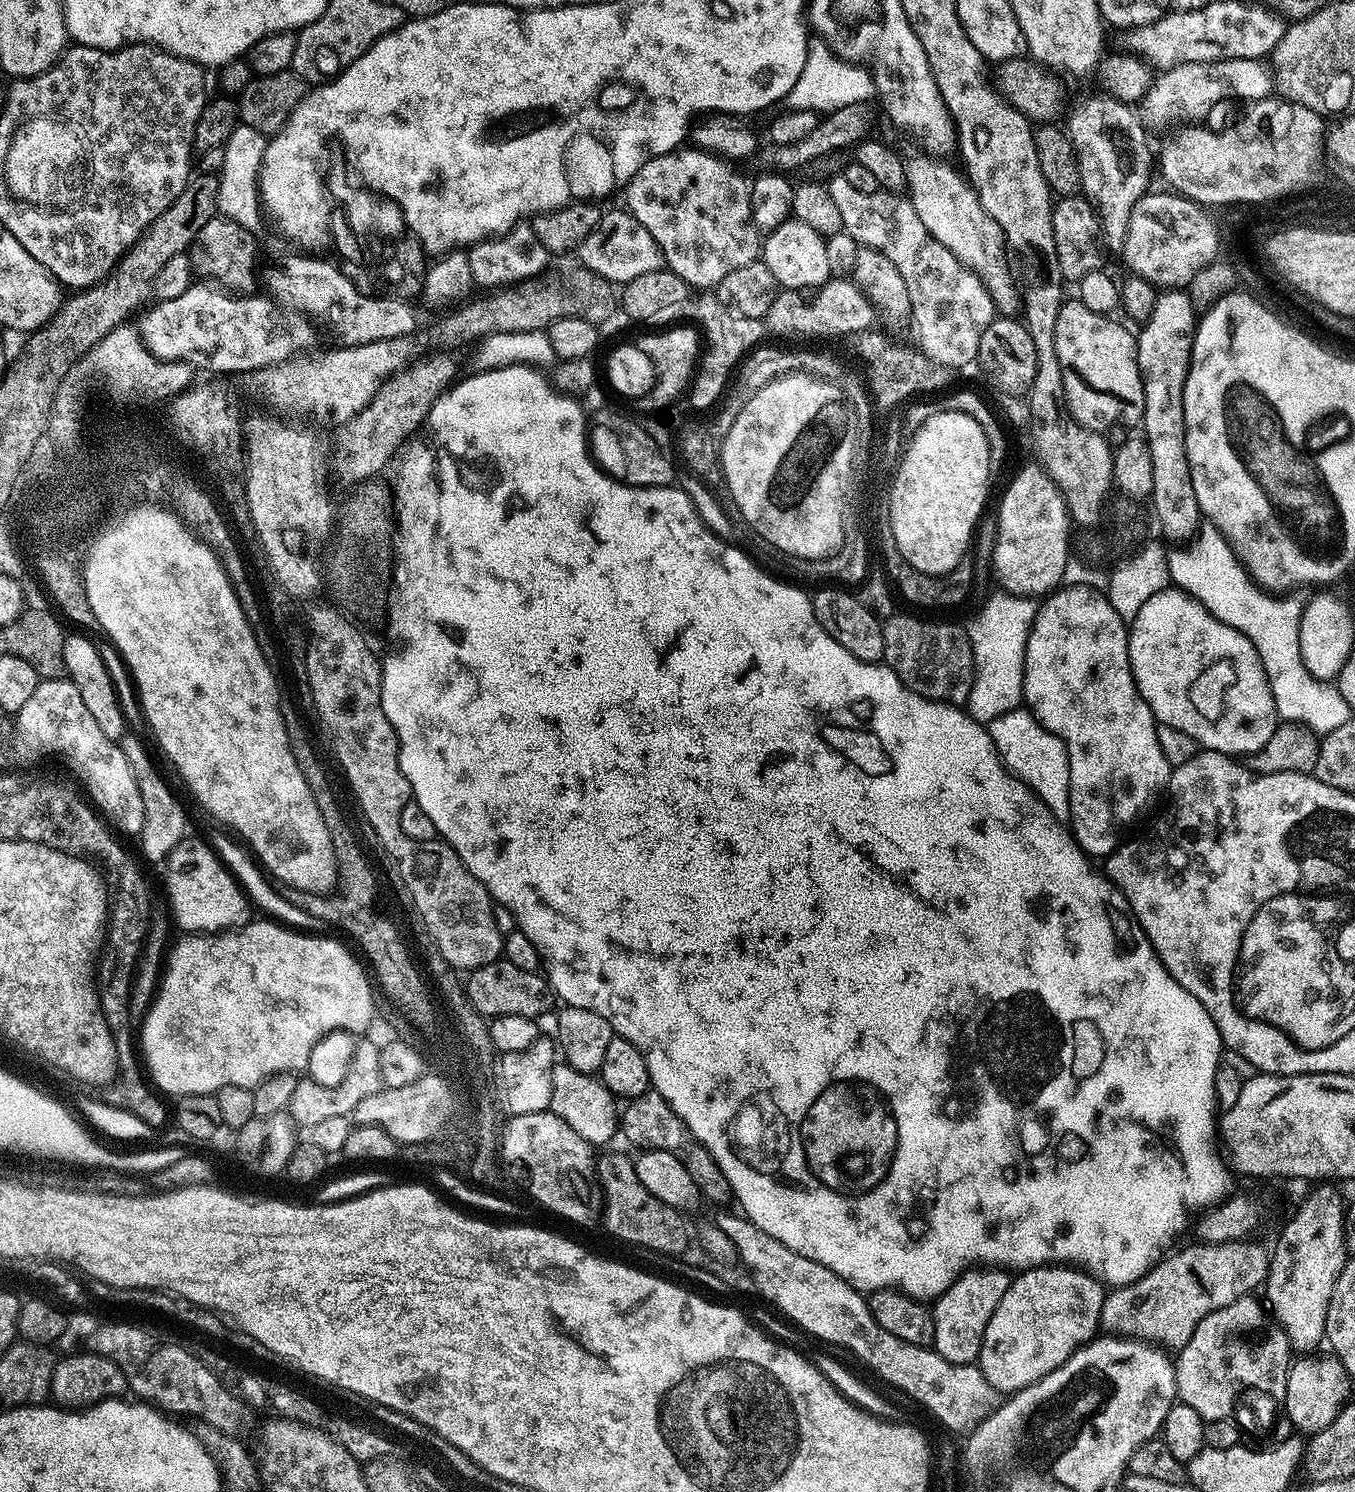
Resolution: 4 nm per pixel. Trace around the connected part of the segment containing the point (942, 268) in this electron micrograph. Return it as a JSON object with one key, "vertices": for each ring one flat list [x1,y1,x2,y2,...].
{"vertices":[[842,174,833,175,827,185,830,199,837,206,842,218,843,232,850,234,850,238,854,238,854,242,861,248,873,248,890,258,898,274,902,274,903,280,906,281,906,290,910,293,914,332,916,328,917,334,920,335,919,351,924,352,926,358,934,358,934,362,953,370,973,363,978,354,978,342,986,326,990,326,997,315,996,307,992,305,992,299,983,282,968,268,964,268,950,254,950,250,946,250,946,246,942,246,942,242,938,242,938,238,934,238,930,230,926,230,926,226,922,226,922,218,918,218,911,199,883,190,874,194,862,194,862,190,850,186,850,182,846,182]]}

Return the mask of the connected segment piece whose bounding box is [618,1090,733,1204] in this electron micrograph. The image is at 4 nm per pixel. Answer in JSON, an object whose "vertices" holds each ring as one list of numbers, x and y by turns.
{"vertices":[[649,1090,635,1096,623,1105,622,1115,618,1120,622,1129,622,1136,632,1144,637,1144,640,1150,656,1149,658,1151,672,1152,684,1164,690,1172,691,1178,697,1184,699,1195,709,1200,712,1204,724,1204,733,1199,730,1182,726,1182,726,1174,722,1174,720,1167,714,1162,714,1158,700,1145,700,1141,692,1135,692,1131,678,1118,678,1114,655,1090]]}

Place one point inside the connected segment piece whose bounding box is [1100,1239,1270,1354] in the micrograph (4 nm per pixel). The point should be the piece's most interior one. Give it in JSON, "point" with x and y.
{"point":[1163,1308]}

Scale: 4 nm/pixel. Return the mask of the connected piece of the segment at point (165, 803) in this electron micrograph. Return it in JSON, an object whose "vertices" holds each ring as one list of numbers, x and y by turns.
{"vertices":[[125,734,118,741,122,754,126,754,126,762,130,762,130,770,134,770,134,778,138,782,138,794,142,794,142,810,144,821,138,837,140,852,148,860,167,861,168,855,178,846,178,842,185,839,184,827,189,826,189,817,184,817,184,808,175,791,169,787,167,779,152,765,144,744,136,736]]}

